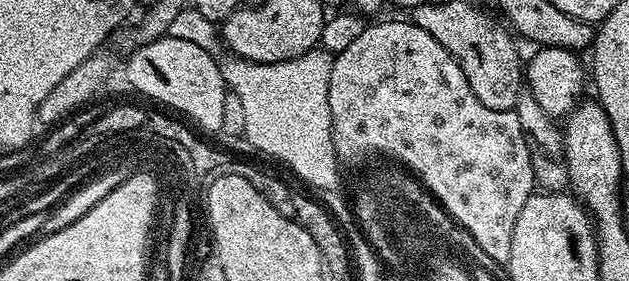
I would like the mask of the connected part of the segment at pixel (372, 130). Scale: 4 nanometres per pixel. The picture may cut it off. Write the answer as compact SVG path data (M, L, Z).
M409 19L367 24L366 29L360 31L360 35L356 35L356 40L350 46L344 47L344 51L340 51L332 60L332 79L328 79L328 111L334 132L334 151L343 162L362 161L373 153L383 153L384 156L399 161L402 167L409 170L429 190L431 196L453 217L454 221L476 239L476 243L492 259L501 263L509 262L512 255L512 231L516 231L516 219L520 216L524 203L528 203L528 199L536 189L530 148L520 127L520 119L516 119L513 111L492 111L492 107L484 107L484 103L480 103L480 99L472 95L472 87L468 87L468 79L464 79L460 63L456 63L456 59L452 59L452 55L448 55L448 51L444 51L444 47L440 47L440 43L436 43L436 39L428 35L428 31L424 31L424 27L416 27Z

